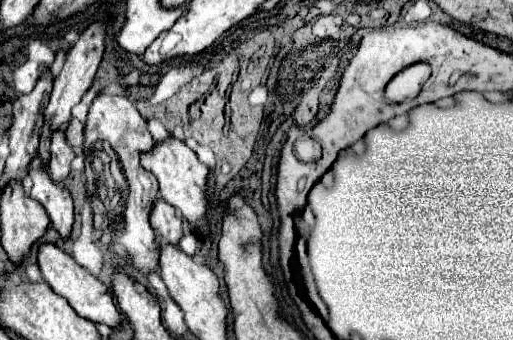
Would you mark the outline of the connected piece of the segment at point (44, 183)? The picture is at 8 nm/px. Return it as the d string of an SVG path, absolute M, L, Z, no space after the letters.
M34 158L30 166L30 178L34 182L32 198L44 206L46 214L52 220L52 228L60 234L60 238L68 240L74 224L74 206L70 192L62 184L52 182L50 174L42 168L38 158Z

